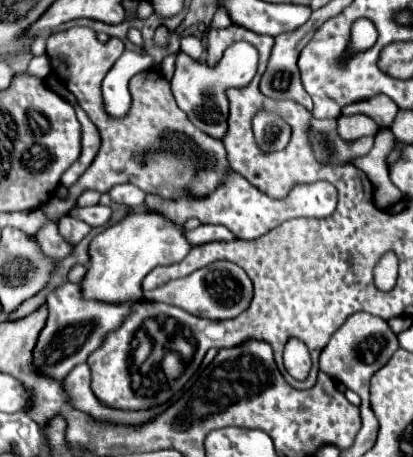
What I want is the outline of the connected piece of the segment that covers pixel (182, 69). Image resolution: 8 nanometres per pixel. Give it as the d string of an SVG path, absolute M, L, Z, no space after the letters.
M236 42L232 44L218 66L210 68L208 64L200 64L192 60L188 54L178 52L176 54L176 72L170 80L174 98L178 106L186 112L186 116L196 124L202 132L210 134L212 138L222 140L224 134L228 132L228 98L226 90L232 86L244 86L252 80L256 74L256 64L258 64L258 52L248 44L248 42Z

